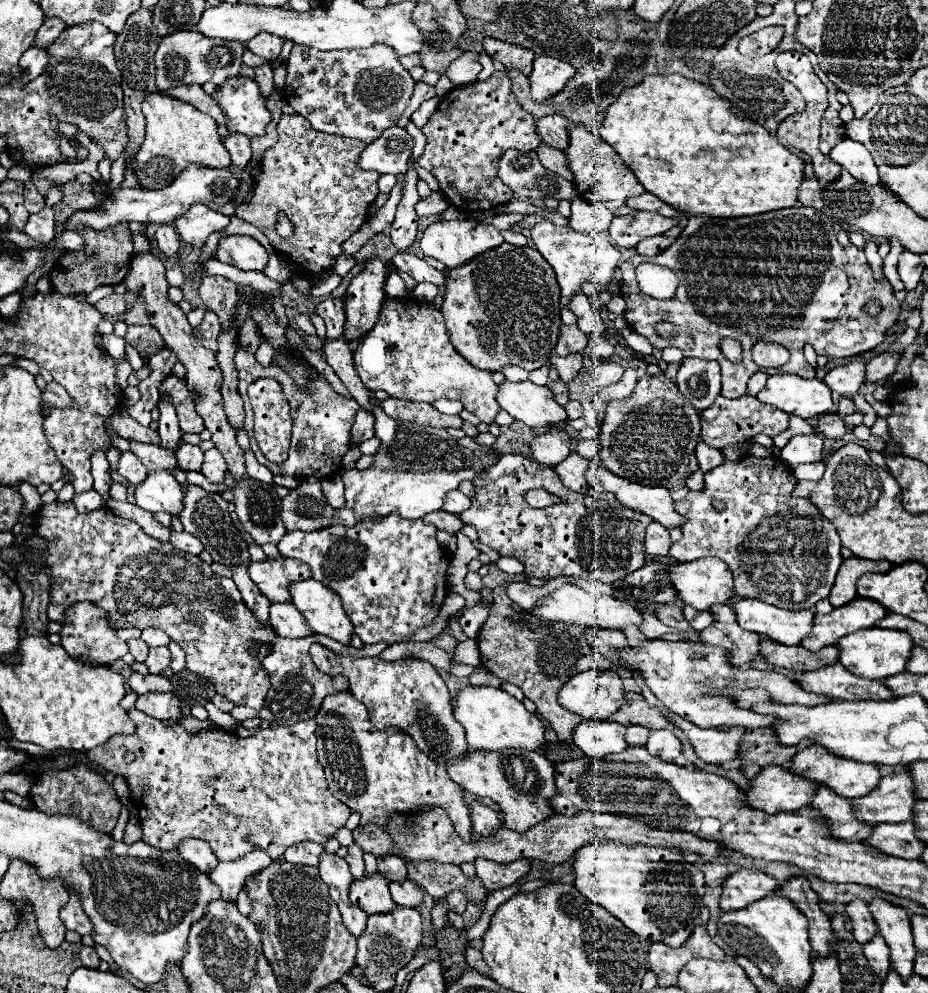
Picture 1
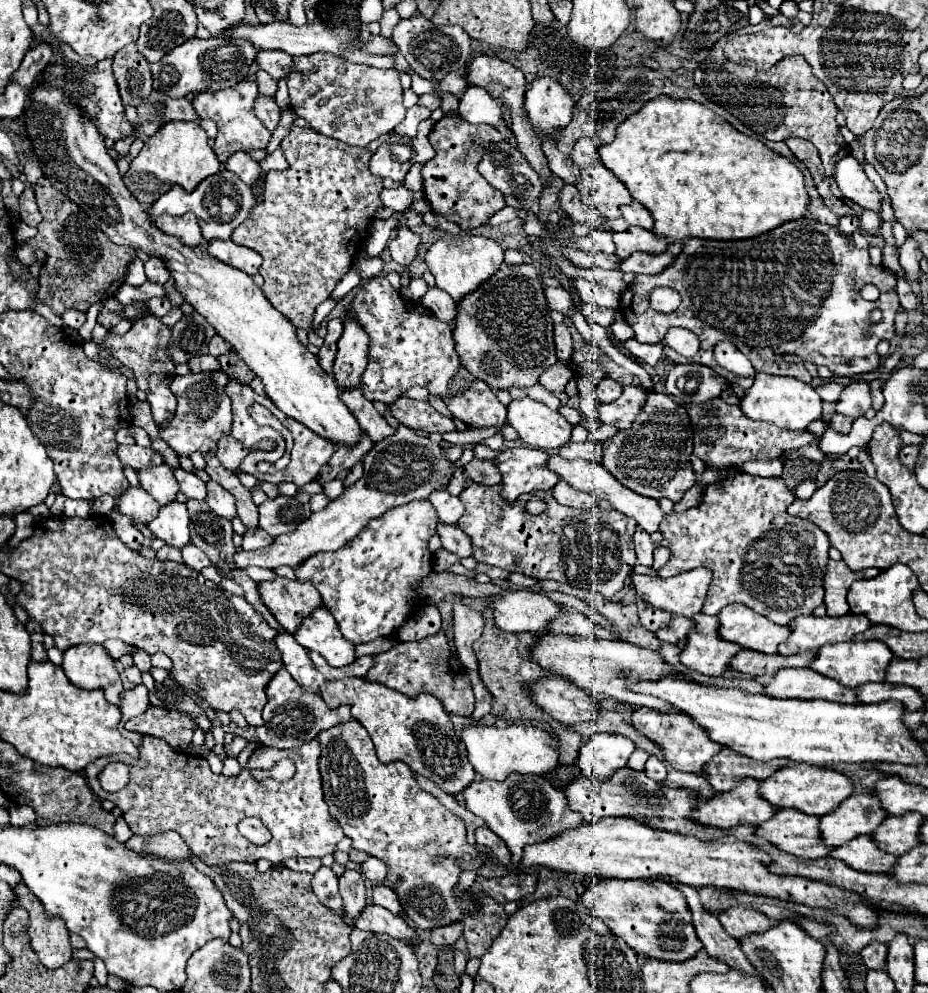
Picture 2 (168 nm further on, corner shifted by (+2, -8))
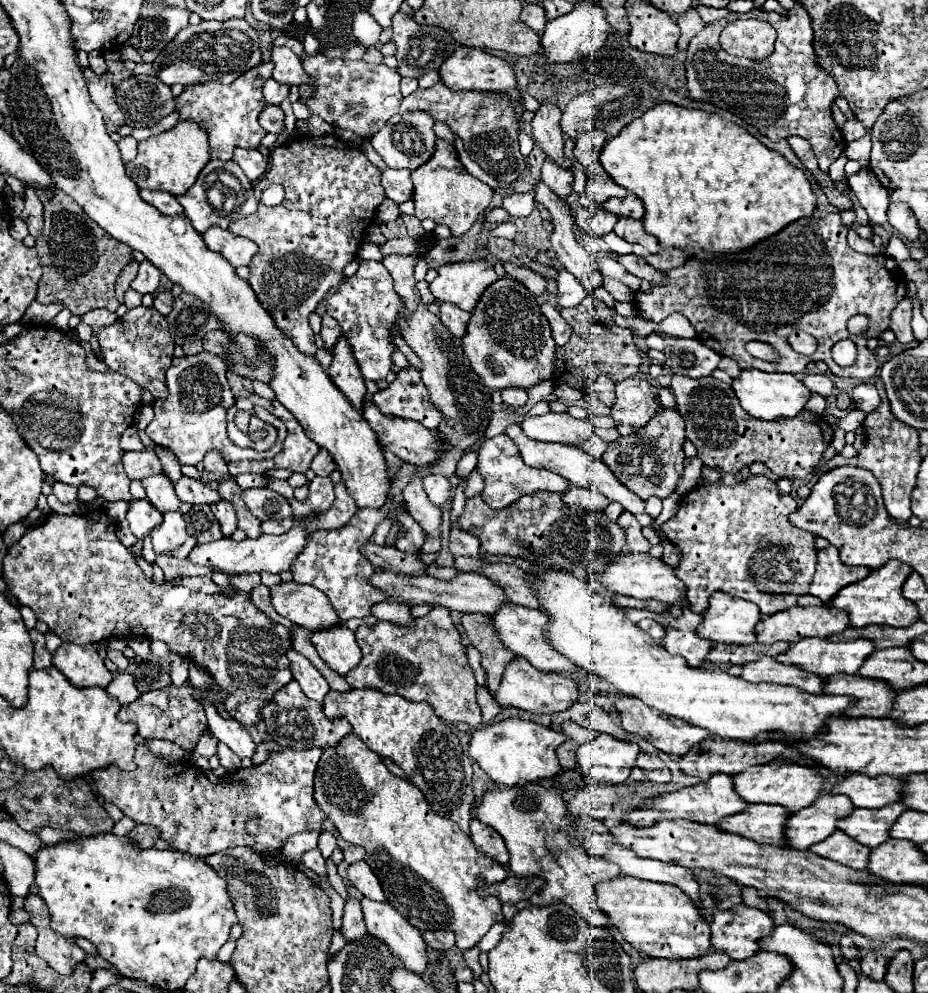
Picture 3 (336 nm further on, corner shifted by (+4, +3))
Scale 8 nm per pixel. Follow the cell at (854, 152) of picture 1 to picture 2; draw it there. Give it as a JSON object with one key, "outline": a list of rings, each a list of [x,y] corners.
{"outline":[[[844,156],[834,166],[834,180],[840,186],[844,198],[856,202],[868,210],[880,210],[880,194],[872,180],[864,174],[862,164],[854,156]]]}

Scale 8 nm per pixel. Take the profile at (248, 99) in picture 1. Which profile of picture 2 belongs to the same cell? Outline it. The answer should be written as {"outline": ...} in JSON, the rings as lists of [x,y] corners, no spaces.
{"outline":[[[242,80],[238,82],[234,88],[224,88],[218,92],[202,92],[194,98],[194,108],[198,112],[200,118],[212,118],[218,126],[218,136],[216,136],[216,156],[218,160],[224,164],[226,158],[238,150],[252,150],[252,148],[260,148],[264,150],[270,142],[270,132],[266,130],[266,126],[262,126],[262,122],[254,116],[254,98],[258,96],[258,86],[250,80]]]}

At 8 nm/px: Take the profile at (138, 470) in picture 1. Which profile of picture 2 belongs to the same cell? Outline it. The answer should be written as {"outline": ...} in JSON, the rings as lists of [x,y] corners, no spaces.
{"outline":[[[128,486],[126,492],[118,498],[118,510],[128,518],[134,518],[142,524],[158,514],[160,504],[142,488],[142,486]]]}

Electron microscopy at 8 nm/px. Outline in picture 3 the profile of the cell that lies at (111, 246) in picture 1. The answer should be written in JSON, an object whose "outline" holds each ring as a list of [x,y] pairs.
{"outline":[[[54,189],[52,199],[44,193],[38,195],[42,195],[40,199],[44,203],[44,231],[36,239],[36,251],[44,275],[38,285],[36,301],[42,305],[60,303],[68,307],[72,315],[84,315],[98,307],[116,311],[120,303],[114,297],[114,281],[132,261],[132,249],[106,235],[106,231],[90,221],[80,205],[60,189]]]}

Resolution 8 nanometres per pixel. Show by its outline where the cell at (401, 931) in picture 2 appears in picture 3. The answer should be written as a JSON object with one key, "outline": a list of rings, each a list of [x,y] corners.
{"outline":[[[362,899],[360,905],[362,905],[364,923],[366,923],[368,933],[370,933],[372,937],[380,939],[384,945],[388,945],[390,953],[402,963],[404,969],[422,975],[422,973],[426,971],[428,957],[426,957],[426,945],[424,945],[424,939],[422,939],[420,931],[418,931],[416,927],[412,927],[412,925],[410,925],[392,905],[388,905],[386,901],[384,901],[384,903],[376,903],[376,901],[372,901],[372,899]]]}

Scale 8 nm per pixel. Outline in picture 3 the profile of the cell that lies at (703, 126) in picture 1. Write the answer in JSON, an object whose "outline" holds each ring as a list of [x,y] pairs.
{"outline":[[[660,103],[656,107],[652,107],[648,113],[644,113],[644,117],[632,121],[632,125],[628,125],[626,129],[622,129],[622,133],[614,139],[610,139],[602,151],[602,165],[606,169],[606,173],[624,189],[628,189],[628,193],[636,195],[642,203],[644,203],[644,229],[646,233],[654,235],[658,239],[658,243],[662,247],[676,247],[682,249],[686,253],[690,253],[688,257],[696,255],[698,249],[708,251],[712,255],[726,255],[726,253],[740,253],[746,251],[750,247],[754,247],[758,241],[764,241],[776,233],[780,233],[784,227],[788,227],[792,221],[798,221],[802,217],[812,217],[814,209],[816,209],[816,195],[812,193],[810,183],[806,181],[804,173],[796,167],[792,167],[780,153],[768,149],[766,145],[762,145],[758,139],[754,139],[746,129],[722,119],[720,115],[714,113],[706,113],[700,109],[684,109],[672,103]]]}

